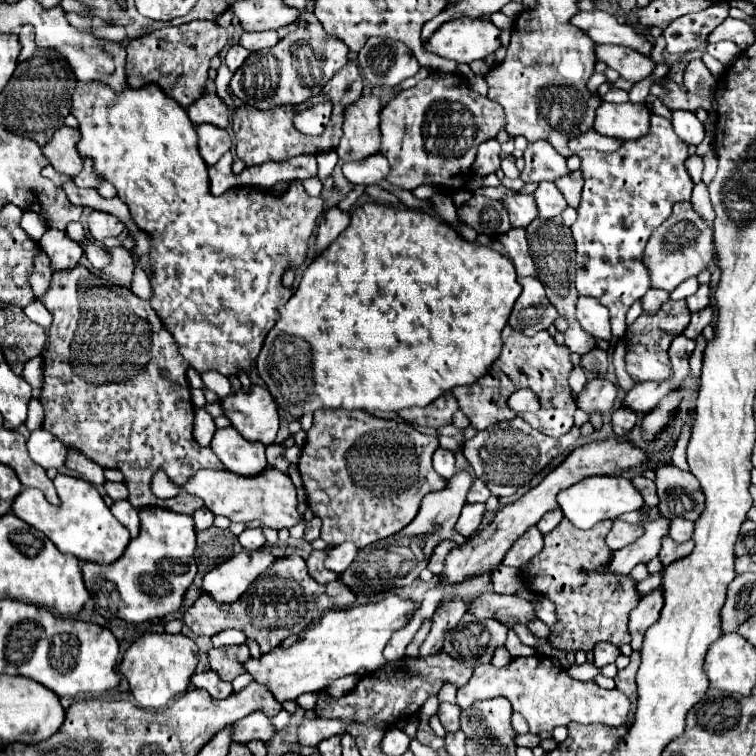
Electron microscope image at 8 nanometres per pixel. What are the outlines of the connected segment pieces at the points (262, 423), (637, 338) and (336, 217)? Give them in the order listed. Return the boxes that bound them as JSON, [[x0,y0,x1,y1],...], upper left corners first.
[[220,385,278,445],[626,299,690,381],[316,207,350,253]]

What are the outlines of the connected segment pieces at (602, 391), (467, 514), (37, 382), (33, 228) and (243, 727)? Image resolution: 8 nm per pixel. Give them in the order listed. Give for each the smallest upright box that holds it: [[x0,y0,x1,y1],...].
[[576,377,616,413],[456,503,486,537],[22,357,44,389],[22,213,46,241],[232,711,276,743]]

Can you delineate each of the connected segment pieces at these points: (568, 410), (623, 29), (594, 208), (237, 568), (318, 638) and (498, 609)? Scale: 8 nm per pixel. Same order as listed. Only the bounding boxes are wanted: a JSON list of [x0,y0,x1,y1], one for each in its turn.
[[452,325,574,437],[570,11,652,55],[570,115,692,337],[202,551,276,603],[246,595,416,701],[470,591,536,627]]

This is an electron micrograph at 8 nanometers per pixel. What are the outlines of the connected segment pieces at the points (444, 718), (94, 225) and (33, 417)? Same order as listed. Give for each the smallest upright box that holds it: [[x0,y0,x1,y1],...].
[[438,703,462,731],[88,211,124,241],[26,399,44,431]]

